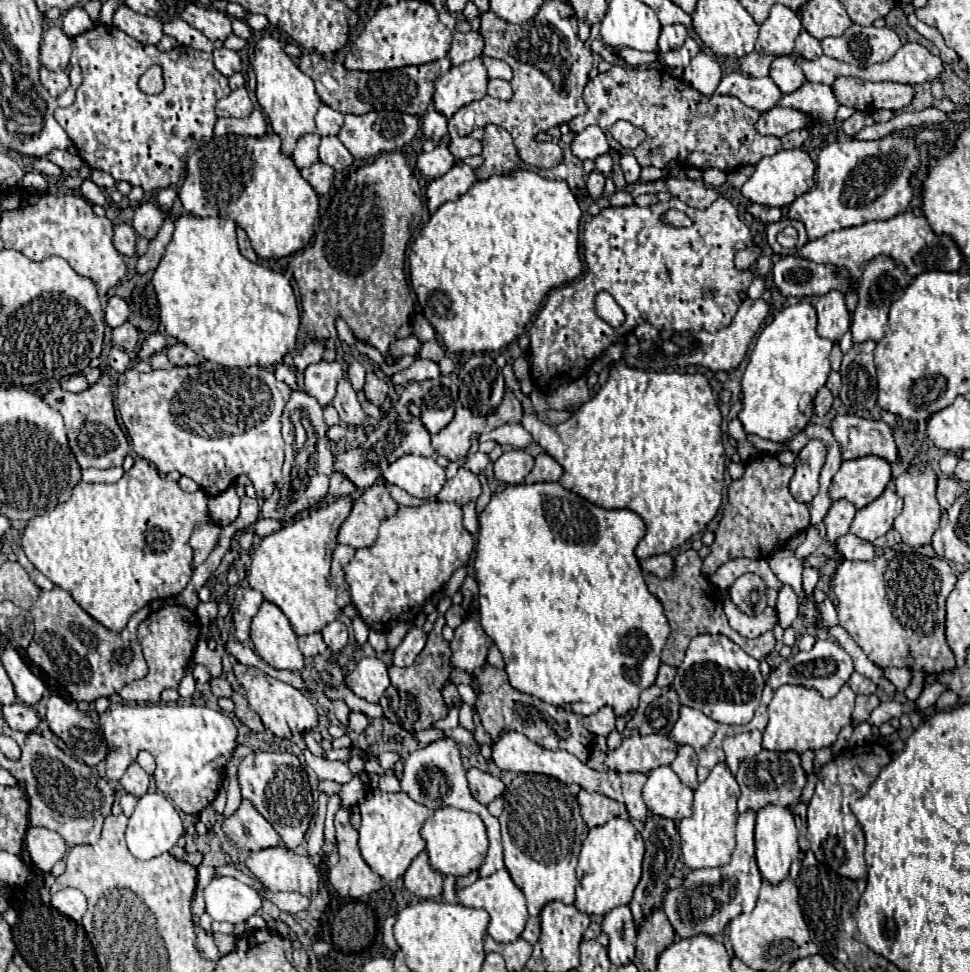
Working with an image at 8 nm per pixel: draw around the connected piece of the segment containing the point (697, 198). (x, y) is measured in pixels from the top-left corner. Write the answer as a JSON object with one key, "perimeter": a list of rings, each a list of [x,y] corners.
{"perimeter":[[[657,179],[651,183],[635,183],[631,195],[641,195],[641,193],[661,193],[661,191],[669,191],[673,197],[681,199],[683,203],[687,203],[689,207],[695,207],[699,211],[707,209],[717,197],[719,193],[705,185],[701,179]]]}

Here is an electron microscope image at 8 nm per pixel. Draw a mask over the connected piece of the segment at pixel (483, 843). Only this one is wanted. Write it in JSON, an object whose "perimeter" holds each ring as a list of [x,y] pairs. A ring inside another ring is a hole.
{"perimeter":[[[441,807],[437,809],[421,827],[421,837],[427,843],[427,855],[429,865],[433,871],[453,877],[469,875],[471,871],[477,871],[487,855],[487,829],[479,815],[453,809],[453,807]]]}

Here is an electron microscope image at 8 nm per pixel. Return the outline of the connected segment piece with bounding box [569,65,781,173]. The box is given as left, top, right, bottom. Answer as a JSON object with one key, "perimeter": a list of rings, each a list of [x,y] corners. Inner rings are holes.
{"perimeter":[[[613,65],[609,71],[595,75],[589,85],[585,87],[585,103],[589,107],[589,111],[585,115],[573,117],[573,121],[569,121],[569,129],[575,133],[581,133],[585,127],[589,125],[597,125],[603,129],[603,133],[607,135],[607,141],[611,145],[611,149],[619,151],[621,155],[633,153],[639,161],[641,167],[653,165],[653,167],[665,167],[669,161],[679,159],[679,163],[689,163],[695,165],[699,169],[721,169],[725,173],[731,173],[743,165],[757,165],[763,157],[767,155],[775,155],[777,151],[781,151],[781,141],[779,137],[763,137],[759,135],[753,125],[759,117],[759,113],[755,109],[749,109],[747,105],[743,105],[741,101],[737,101],[737,97],[729,97],[729,95],[711,95],[705,97],[701,93],[697,93],[695,89],[689,89],[689,85],[685,85],[685,81],[673,77],[667,71],[659,71],[659,69],[623,69],[621,65]],[[617,119],[625,119],[641,129],[645,129],[647,137],[643,139],[643,143],[637,149],[625,149],[623,145],[619,145],[611,133],[609,127],[617,121]]]}

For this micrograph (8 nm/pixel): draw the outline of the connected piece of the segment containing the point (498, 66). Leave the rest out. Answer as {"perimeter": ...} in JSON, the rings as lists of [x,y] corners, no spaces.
{"perimeter":[[[485,55],[481,57],[481,61],[483,61],[489,77],[499,77],[499,79],[505,79],[505,81],[509,81],[513,77],[513,71],[509,69],[509,65],[505,61],[499,61],[499,59],[493,59],[493,57],[485,57]]]}

